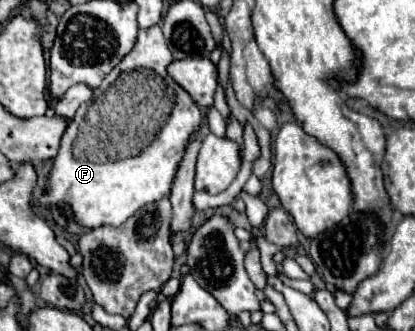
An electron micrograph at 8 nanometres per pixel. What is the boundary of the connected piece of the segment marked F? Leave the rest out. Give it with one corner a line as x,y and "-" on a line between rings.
159,26
139,30
135,48
111,70
103,84
93,92
93,100
79,122
79,132
67,132
59,154
53,160
53,170
47,182
47,192
41,196
43,206
71,204
71,218
83,228
121,226
139,208
159,202
169,196
177,166
185,154
185,146
197,136
203,124
203,112
193,98
167,74
173,54

